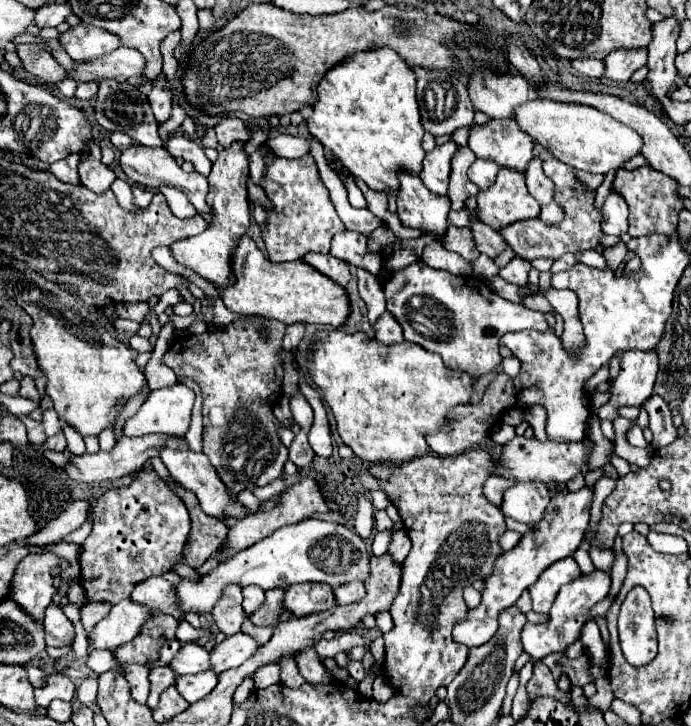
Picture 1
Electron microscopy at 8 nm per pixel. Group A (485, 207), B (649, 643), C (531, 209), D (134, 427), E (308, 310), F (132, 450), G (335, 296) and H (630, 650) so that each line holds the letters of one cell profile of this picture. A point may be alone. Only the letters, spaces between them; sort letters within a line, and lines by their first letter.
A C
B H
D
E G
F

